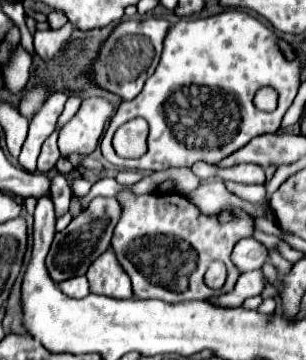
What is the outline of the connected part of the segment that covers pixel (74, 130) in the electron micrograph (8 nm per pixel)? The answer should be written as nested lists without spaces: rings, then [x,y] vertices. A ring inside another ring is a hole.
[[[101,97],[89,99],[89,103],[81,105],[77,115],[59,133],[61,155],[89,155],[97,147],[105,121],[111,117],[111,113],[113,105]]]

